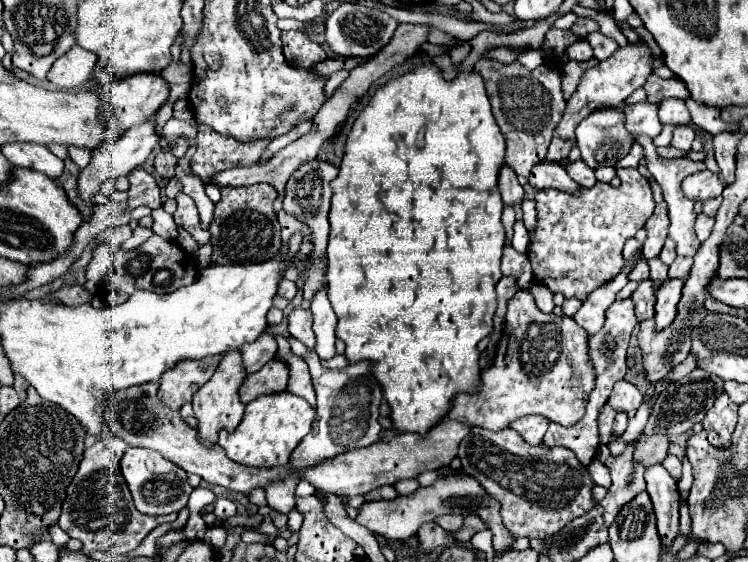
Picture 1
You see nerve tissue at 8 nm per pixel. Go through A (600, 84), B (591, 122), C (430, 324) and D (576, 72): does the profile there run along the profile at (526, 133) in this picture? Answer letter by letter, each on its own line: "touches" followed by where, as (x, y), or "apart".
A: touches (554, 129)
B: apart
C: touches (492, 113)
D: touches (561, 83)

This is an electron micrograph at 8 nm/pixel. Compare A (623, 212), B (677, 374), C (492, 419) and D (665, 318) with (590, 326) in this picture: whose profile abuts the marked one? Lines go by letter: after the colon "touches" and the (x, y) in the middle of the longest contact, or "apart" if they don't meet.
A: touches (604, 283)
B: apart
C: touches (580, 325)
D: apart

